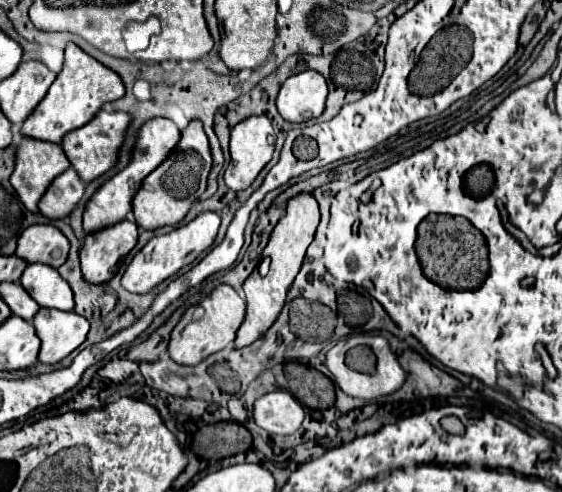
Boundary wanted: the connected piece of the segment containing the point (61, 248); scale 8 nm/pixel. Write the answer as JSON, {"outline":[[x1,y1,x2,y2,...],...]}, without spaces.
{"outline":[[34,224,20,234,16,256,24,258,26,262,40,262,60,268,68,258,68,250,70,242,56,226]]}

